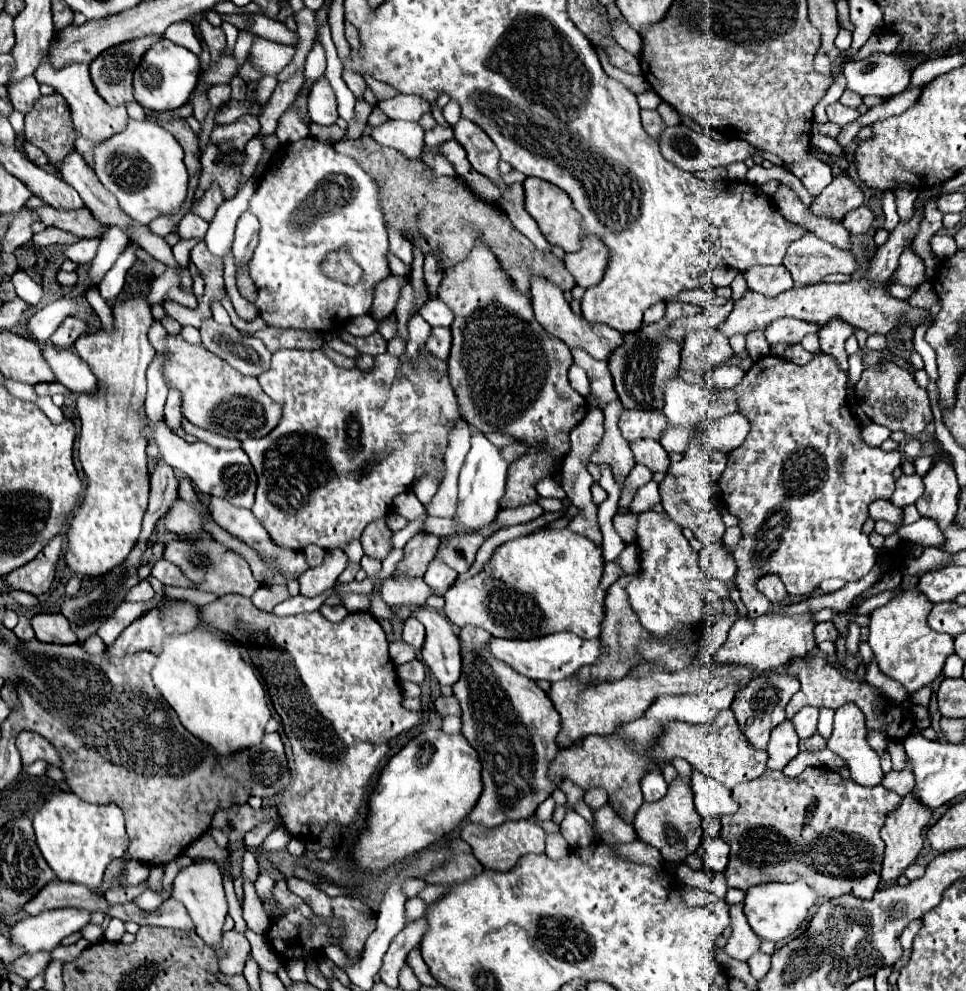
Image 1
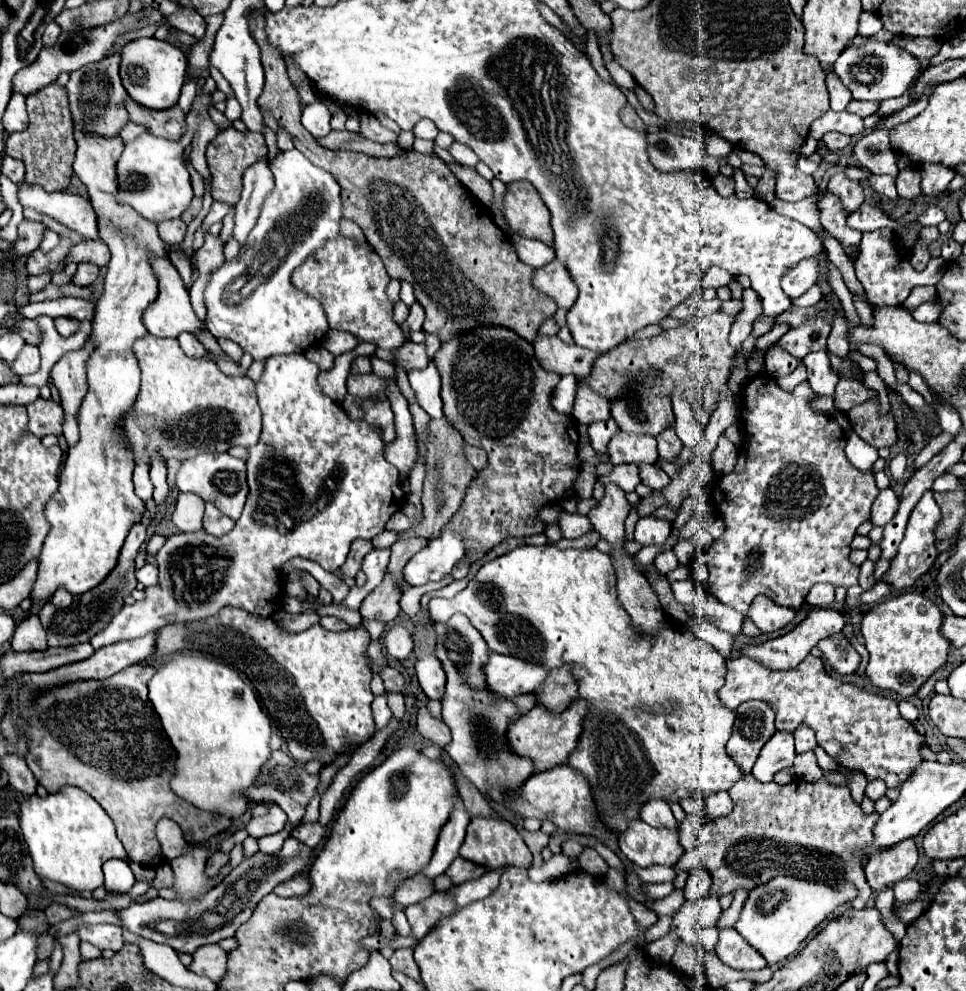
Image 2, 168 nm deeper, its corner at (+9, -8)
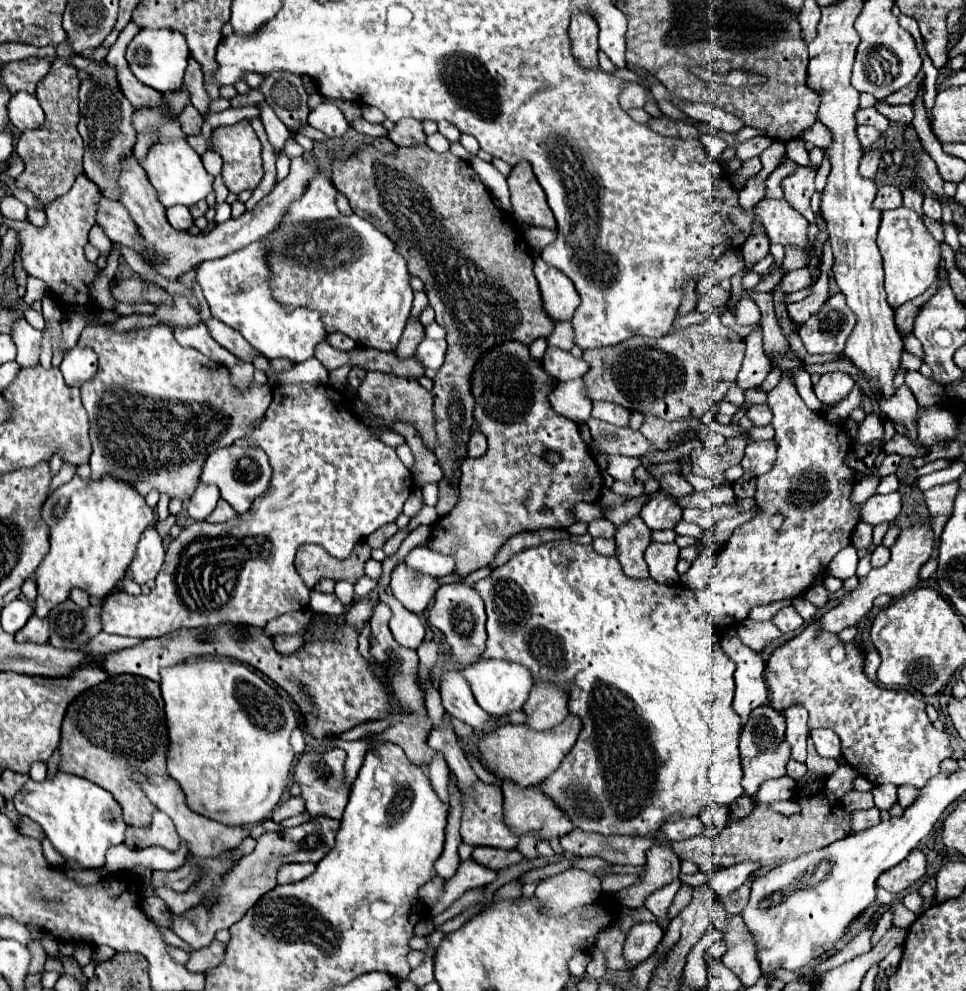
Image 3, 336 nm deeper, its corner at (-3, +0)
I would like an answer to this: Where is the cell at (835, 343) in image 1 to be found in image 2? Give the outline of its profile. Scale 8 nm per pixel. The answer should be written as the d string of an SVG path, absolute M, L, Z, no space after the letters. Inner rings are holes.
M826 350L810 352L804 358L804 364L808 368L808 382L812 384L812 390L818 392L818 394L834 396L834 388L836 388L840 378L838 378L836 372L832 372L828 352Z

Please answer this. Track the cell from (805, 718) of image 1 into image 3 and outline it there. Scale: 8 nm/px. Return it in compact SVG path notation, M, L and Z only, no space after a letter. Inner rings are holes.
M810 730L810 736L812 736L814 746L816 746L820 756L834 758L834 760L842 758L840 740L838 740L838 736L832 730Z

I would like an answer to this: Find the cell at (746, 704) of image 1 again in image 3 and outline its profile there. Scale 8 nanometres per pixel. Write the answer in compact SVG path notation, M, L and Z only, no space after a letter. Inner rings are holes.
M764 704L752 712L742 736L740 736L740 756L742 756L742 788L746 796L754 796L762 782L772 778L786 776L786 762L790 760L790 746L784 738L786 732L786 720L780 712L776 712L772 706Z

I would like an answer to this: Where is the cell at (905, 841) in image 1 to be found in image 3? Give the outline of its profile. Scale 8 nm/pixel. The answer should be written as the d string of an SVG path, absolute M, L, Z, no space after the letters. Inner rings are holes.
M916 850L912 852L912 856L908 856L908 860L904 860L904 864L898 864L896 868L884 872L884 876L880 876L878 880L878 886L892 894L900 894L912 884L916 884L924 874L926 874L926 856L920 850Z

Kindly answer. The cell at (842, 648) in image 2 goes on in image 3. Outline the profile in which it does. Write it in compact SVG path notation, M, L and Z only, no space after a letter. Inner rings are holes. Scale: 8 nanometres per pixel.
M870 650L870 652L866 654L866 668L868 668L866 676L868 676L868 680L874 682L874 684L878 684L878 678L876 678L876 668L878 668L878 666L880 666L880 654L878 654L876 650Z

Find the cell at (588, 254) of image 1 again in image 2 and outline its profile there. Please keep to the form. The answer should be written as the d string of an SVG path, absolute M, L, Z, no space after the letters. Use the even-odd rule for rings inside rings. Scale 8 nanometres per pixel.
M552 260L550 264L538 268L534 274L534 286L552 296L562 308L570 308L578 298L578 286L560 260Z

